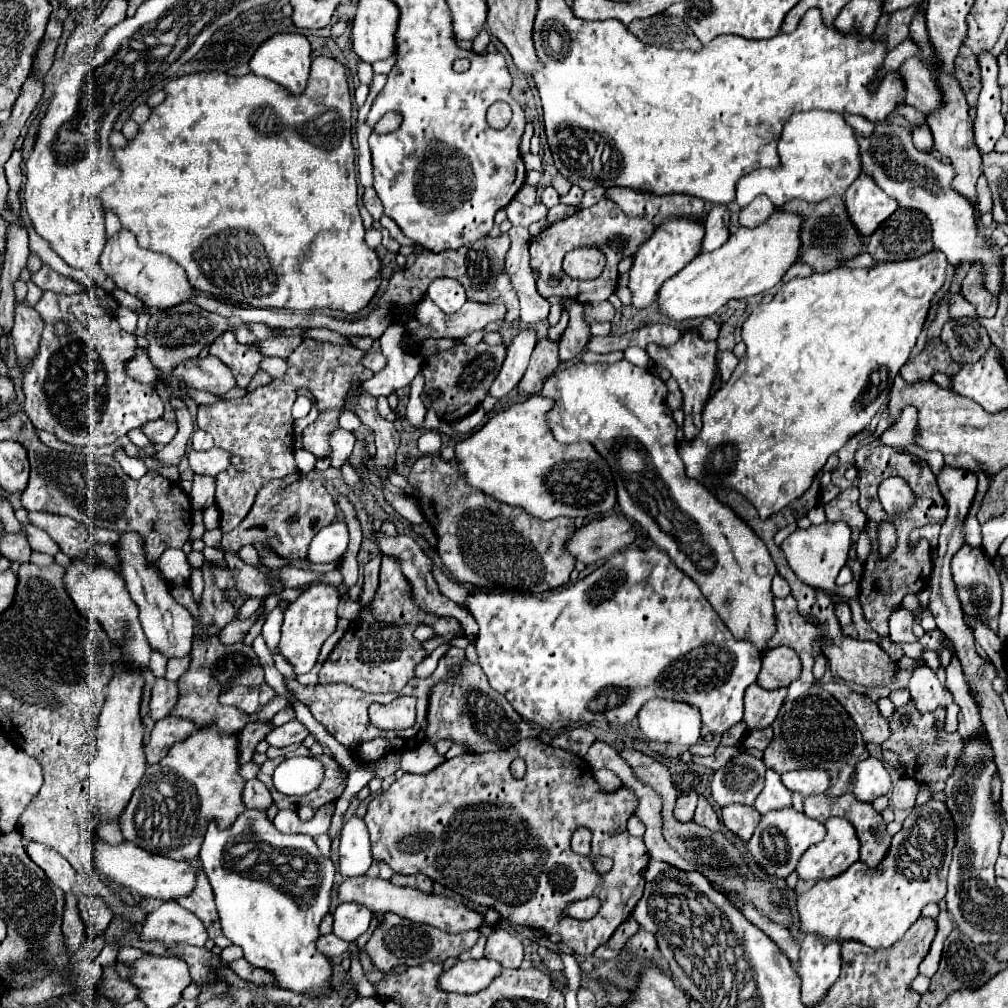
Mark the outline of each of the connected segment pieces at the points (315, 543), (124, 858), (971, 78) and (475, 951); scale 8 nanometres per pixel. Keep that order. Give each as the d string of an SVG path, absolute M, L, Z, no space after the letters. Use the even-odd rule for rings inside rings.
M332 523L324 527L310 543L308 561L312 563L338 563L348 547L346 523Z
M98 841L94 845L94 865L96 865L96 869L100 869L106 875L108 881L112 881L120 887L126 887L132 893L138 893L142 897L156 897L162 901L180 899L180 897L186 897L188 893L192 893L192 889L196 887L196 875L198 875L198 871L188 863L180 863L170 857L150 855L144 849L134 847L128 841L120 843L116 847L106 841Z
M958 55L954 61L954 75L960 81L964 93L966 93L966 101L970 107L976 107L978 101L978 93L982 89L980 83L980 67L976 61L976 55Z
M480 933L476 945L474 945L472 949L464 951L464 953L460 955L460 959L482 959L482 957L484 957L484 943L486 943L486 935Z

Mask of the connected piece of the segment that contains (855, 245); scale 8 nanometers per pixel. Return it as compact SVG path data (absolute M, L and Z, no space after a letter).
M830 197L830 199L820 201L820 203L808 203L808 201L794 199L794 201L788 201L782 209L792 211L792 213L800 213L806 219L804 229L802 229L802 249L800 249L798 263L812 265L816 273L836 269L840 261L856 257L864 247L858 231L854 229L854 225L848 219L844 201L840 197Z

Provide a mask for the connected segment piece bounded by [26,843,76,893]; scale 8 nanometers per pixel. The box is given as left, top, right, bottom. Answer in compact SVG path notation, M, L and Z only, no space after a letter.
M28 843L26 853L40 869L44 869L46 877L64 893L72 893L76 889L76 879L74 879L76 873L72 865L64 857L60 857L60 853L56 853L52 847L40 843Z

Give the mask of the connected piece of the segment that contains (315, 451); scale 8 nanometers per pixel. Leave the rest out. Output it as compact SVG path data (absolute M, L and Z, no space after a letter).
M342 407L338 409L326 409L318 415L318 419L308 425L302 433L302 447L306 451L310 451L314 457L322 459L322 457L328 457L330 455L330 435L334 429L338 429L338 419L340 419L340 413L342 413Z

